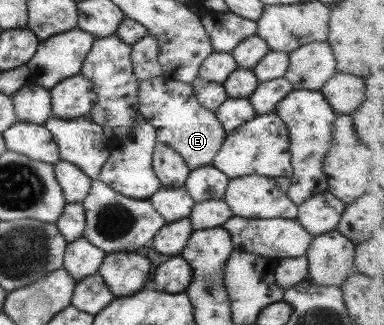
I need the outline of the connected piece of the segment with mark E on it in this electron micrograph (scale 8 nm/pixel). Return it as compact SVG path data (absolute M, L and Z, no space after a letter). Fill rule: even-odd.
M162 76L146 79L138 84L136 109L145 120L145 124L150 124L155 129L156 142L165 144L178 153L189 171L211 165L226 134L214 113L197 103L191 85L172 79L163 79Z

